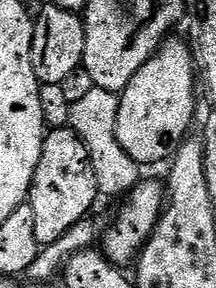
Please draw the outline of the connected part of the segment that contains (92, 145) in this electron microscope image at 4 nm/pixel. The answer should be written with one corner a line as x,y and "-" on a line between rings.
96,88
90,91
89,96
82,97
81,101
72,104
71,121
69,126
78,133
83,144
86,145
95,179
98,181
100,194
125,194
141,182
141,164
130,157
116,137
117,113
120,104
119,96
108,90

